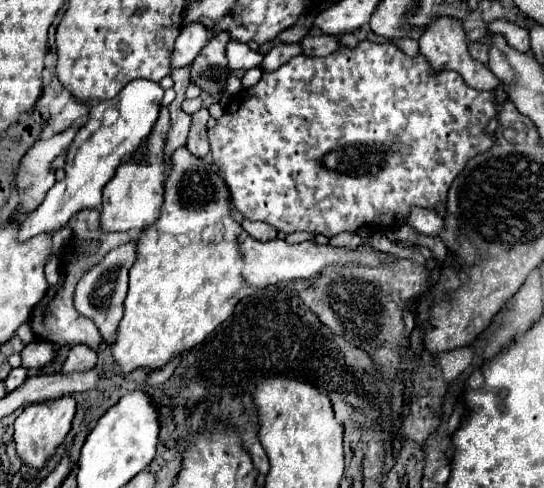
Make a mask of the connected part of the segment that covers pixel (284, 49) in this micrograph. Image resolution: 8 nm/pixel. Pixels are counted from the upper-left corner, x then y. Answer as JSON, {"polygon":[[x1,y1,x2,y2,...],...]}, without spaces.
{"polygon":[[277,44,269,50,269,54,265,56,265,60,261,62,261,68,279,68,281,64,285,64,287,60,291,60,293,56,299,56,303,50,299,44]]}

